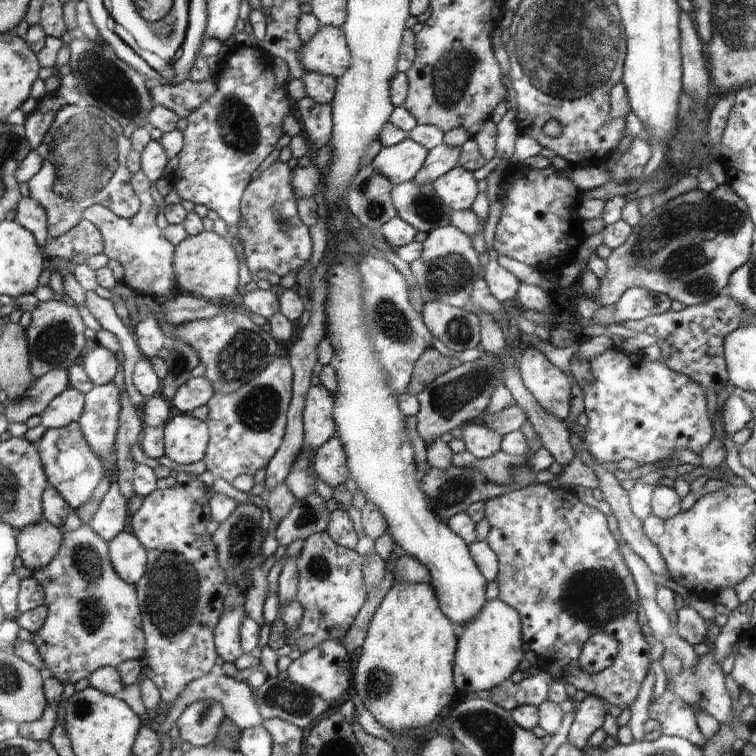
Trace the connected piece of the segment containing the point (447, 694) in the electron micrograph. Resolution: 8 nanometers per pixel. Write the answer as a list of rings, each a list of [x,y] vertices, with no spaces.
[[[400,582],[388,589],[370,621],[362,648],[356,655],[353,675],[354,690],[362,704],[382,726],[394,734],[412,735],[412,731],[428,726],[448,706],[456,694],[452,682],[457,641],[457,627],[440,610],[435,587],[431,583]]]

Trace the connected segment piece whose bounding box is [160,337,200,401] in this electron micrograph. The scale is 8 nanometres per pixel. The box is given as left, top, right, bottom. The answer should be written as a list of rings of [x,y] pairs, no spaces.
[[[166,337],[164,348],[168,350],[165,362],[167,374],[161,381],[160,394],[171,401],[182,384],[192,377],[192,369],[198,366],[198,352],[180,338]]]

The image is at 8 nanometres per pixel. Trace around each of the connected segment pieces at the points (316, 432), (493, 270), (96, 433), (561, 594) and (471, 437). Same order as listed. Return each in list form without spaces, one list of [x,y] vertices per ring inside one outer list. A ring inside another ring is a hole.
[[[321,383],[312,385],[307,392],[303,412],[304,454],[308,460],[314,460],[317,448],[334,438],[338,432],[332,412],[335,412],[334,396]]]
[[[490,260],[485,267],[487,270],[483,279],[492,296],[501,303],[509,305],[517,298],[517,292],[520,288],[520,282],[516,275],[504,269],[497,260]]]
[[[113,382],[106,386],[93,386],[85,394],[85,405],[78,422],[82,425],[84,436],[91,447],[98,453],[104,465],[104,480],[117,482],[119,458],[117,456],[118,412],[120,412],[120,392]]]
[[[534,482],[532,485],[518,489],[517,491],[506,492],[506,494],[496,496],[495,499],[485,501],[485,517],[489,522],[488,536],[486,536],[486,542],[488,546],[494,550],[499,562],[499,572],[496,577],[496,584],[499,586],[498,599],[504,601],[506,604],[512,605],[519,611],[519,615],[523,617],[523,639],[531,650],[535,652],[537,658],[542,658],[546,662],[550,662],[548,672],[551,673],[555,680],[562,684],[572,685],[576,690],[584,690],[586,694],[594,695],[604,699],[612,706],[617,706],[621,710],[624,708],[631,708],[632,703],[638,698],[638,692],[640,692],[640,682],[644,680],[644,674],[648,670],[648,646],[649,642],[644,640],[642,632],[640,632],[640,626],[636,622],[636,616],[638,616],[638,593],[636,592],[636,586],[634,586],[635,578],[630,569],[626,568],[626,561],[624,558],[620,558],[620,552],[618,552],[618,544],[612,536],[612,532],[608,530],[608,524],[606,524],[606,515],[602,514],[602,511],[596,512],[594,507],[588,508],[584,506],[572,492],[564,490],[564,488],[550,488],[547,483]],[[606,632],[616,638],[619,642],[619,654],[616,655],[615,662],[610,667],[603,671],[596,673],[588,673],[586,669],[583,669],[580,665],[581,655],[583,654],[583,648],[588,639],[596,633]]]
[[[470,422],[462,427],[462,442],[466,451],[477,458],[485,458],[501,450],[502,436],[483,423]]]

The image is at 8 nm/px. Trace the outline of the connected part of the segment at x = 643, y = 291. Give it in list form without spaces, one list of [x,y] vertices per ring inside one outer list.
[[[631,287],[615,304],[614,318],[617,325],[626,320],[642,320],[651,314],[663,314],[670,310],[669,296],[644,287]]]

